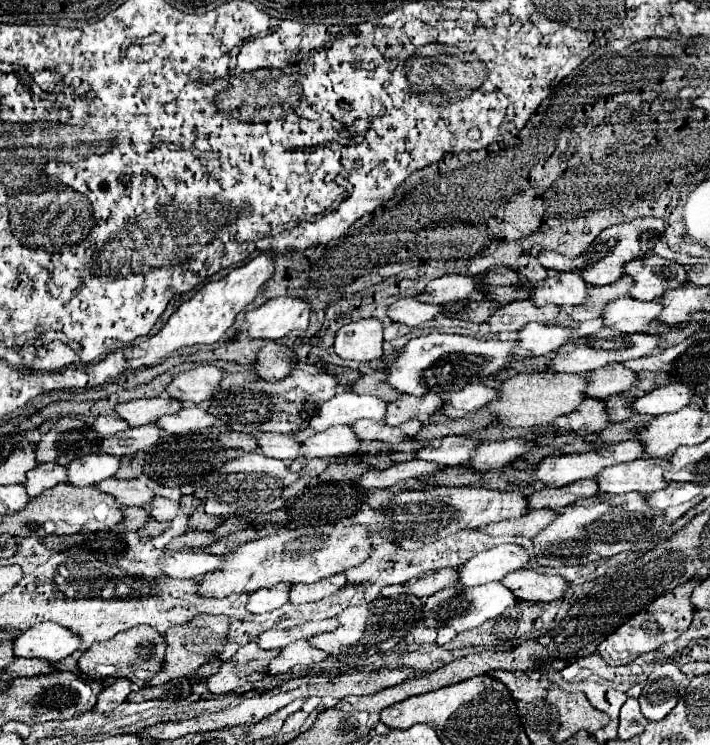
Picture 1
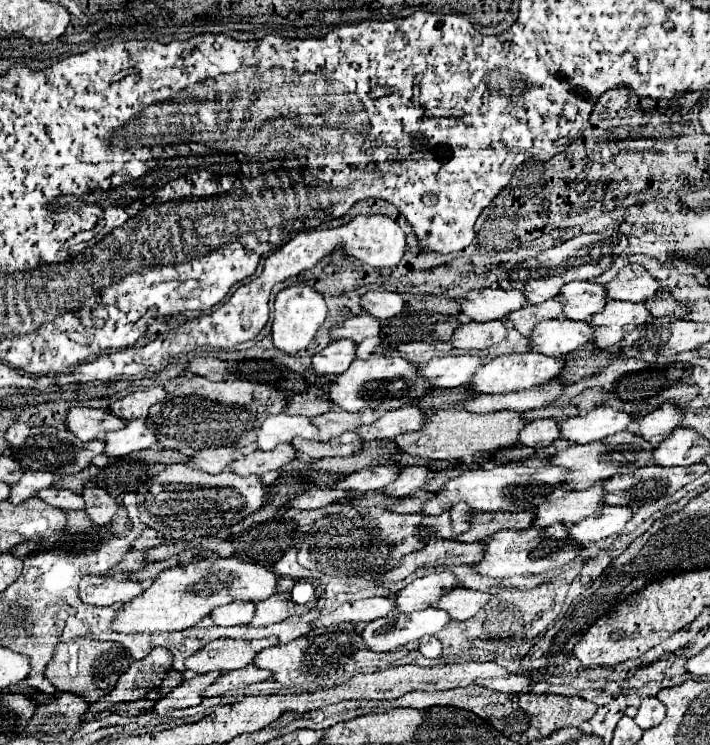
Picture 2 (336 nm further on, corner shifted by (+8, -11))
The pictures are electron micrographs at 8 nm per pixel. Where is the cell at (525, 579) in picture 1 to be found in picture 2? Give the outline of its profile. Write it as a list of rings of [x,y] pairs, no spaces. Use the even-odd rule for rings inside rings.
[[[454,587],[454,591],[448,591],[448,595],[444,595],[444,599],[440,599],[436,607],[448,611],[452,621],[466,621],[488,603],[488,597],[488,593]]]

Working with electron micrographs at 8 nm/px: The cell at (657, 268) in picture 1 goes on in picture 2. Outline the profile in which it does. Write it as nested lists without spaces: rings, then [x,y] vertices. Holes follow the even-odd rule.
[[[572,281],[566,283],[558,297],[562,299],[566,319],[574,321],[588,321],[596,311],[604,307],[608,299],[604,299],[604,285],[592,281]]]

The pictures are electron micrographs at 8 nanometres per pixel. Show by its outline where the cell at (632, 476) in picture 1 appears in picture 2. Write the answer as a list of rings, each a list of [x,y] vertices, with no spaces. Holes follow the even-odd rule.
[[[594,485],[584,491],[566,491],[566,489],[554,489],[542,505],[534,507],[534,527],[550,527],[554,523],[572,525],[580,519],[586,519],[588,515],[600,511],[604,507],[602,503],[604,491],[600,485]]]

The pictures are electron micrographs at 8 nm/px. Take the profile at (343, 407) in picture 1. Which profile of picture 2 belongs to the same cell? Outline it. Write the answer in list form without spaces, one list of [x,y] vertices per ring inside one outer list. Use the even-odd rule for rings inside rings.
[[[288,413],[268,415],[256,429],[256,445],[262,451],[268,451],[280,443],[290,443],[294,437],[316,439],[316,427],[312,427],[308,417]]]

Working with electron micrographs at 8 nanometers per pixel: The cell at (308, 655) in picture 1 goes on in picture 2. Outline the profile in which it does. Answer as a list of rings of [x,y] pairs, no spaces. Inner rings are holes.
[[[248,665],[244,669],[236,669],[236,671],[226,671],[204,691],[204,697],[216,697],[216,695],[222,695],[224,691],[240,689],[240,687],[246,687],[252,683],[260,683],[270,677],[272,677],[272,673],[252,667],[252,665]]]

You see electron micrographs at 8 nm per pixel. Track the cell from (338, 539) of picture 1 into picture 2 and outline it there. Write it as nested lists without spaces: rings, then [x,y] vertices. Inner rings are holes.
[[[228,557],[228,559],[200,559],[200,561],[192,561],[184,567],[174,567],[174,569],[166,569],[162,571],[146,589],[142,595],[138,595],[136,599],[124,603],[122,607],[118,607],[112,629],[116,633],[170,633],[170,631],[182,631],[188,627],[194,627],[202,617],[206,617],[214,607],[220,607],[224,603],[232,603],[236,599],[242,601],[264,601],[270,595],[276,593],[276,583],[278,583],[278,575],[274,575],[268,567],[264,565],[256,565],[256,563],[244,563],[236,557]]]

